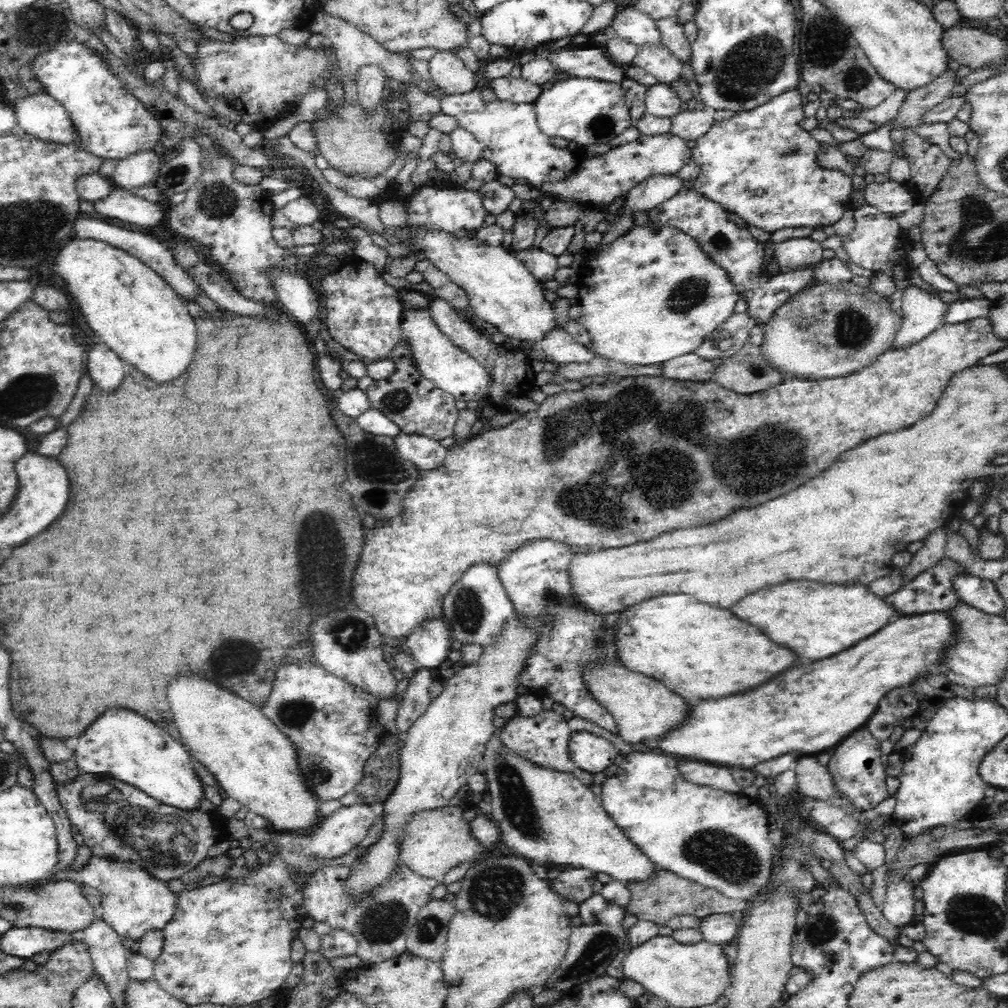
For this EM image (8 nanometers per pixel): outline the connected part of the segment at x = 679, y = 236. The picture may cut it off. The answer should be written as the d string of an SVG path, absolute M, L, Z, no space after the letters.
M648 219L644 224L640 226L634 226L622 236L618 236L616 240L612 240L606 248L602 250L589 251L588 260L580 268L579 280L576 282L578 292L577 295L578 302L580 302L581 317L579 322L583 324L583 327L588 331L590 335L590 340L595 350L595 354L602 358L609 358L610 360L615 360L616 362L623 362L624 364L629 364L630 366L636 366L640 364L661 364L666 361L672 360L676 357L681 357L690 354L706 340L706 336L712 334L714 330L719 330L734 314L734 308L736 308L736 301L738 300L738 291L734 281L730 279L729 272L726 268L722 267L721 264L716 263L712 256L709 256L700 245L700 242L696 240L693 236L686 234L684 231L680 230L678 227L668 223L662 223L662 221L656 221Z

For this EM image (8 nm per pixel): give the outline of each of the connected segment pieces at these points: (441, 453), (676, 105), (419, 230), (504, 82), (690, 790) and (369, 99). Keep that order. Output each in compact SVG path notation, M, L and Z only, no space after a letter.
M400 432L393 439L400 456L414 464L419 471L442 466L449 452L449 448L444 448L440 441L418 433Z
M656 83L647 87L645 96L646 113L656 118L672 118L681 112L681 99L668 84Z
M407 223L406 226L400 227L400 230L406 232L408 242L418 250L418 254L424 256L434 268L438 269L453 280L468 295L474 314L488 322L507 338L515 340L530 340L530 342L539 342L539 338L549 331L556 323L556 311L551 303L545 299L545 287L542 282L536 280L532 273L526 268L526 265L517 259L517 256L511 249L502 246L488 245L478 237L462 236L456 238L453 232L444 231L439 228L428 227L428 225L416 225Z
M510 75L486 80L484 82L494 89L496 99L506 100L513 104L531 104L542 94L541 84L532 84L522 77L514 78Z
M634 750L631 754L624 756L624 760L618 765L614 774L610 778L606 778L602 783L601 805L616 823L616 826L624 833L624 836L630 840L631 844L637 848L650 862L653 862L657 868L662 868L674 872L684 878L692 879L694 882L700 883L708 888L714 888L722 894L729 896L731 899L740 899L749 901L756 893L766 884L770 883L772 874L772 858L774 850L768 838L768 818L771 811L766 811L759 799L752 799L746 795L742 796L741 792L731 793L724 790L705 787L699 784L691 783L684 780L679 771L679 761L674 760L672 756L662 756L662 754L650 754L650 752L640 752Z
M376 64L362 65L357 75L357 96L366 110L380 104L386 73Z

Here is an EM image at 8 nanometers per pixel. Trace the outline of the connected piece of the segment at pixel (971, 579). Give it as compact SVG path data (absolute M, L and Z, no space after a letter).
M954 573L952 587L961 602L988 614L999 615L1004 608L1000 593L990 580L966 573Z

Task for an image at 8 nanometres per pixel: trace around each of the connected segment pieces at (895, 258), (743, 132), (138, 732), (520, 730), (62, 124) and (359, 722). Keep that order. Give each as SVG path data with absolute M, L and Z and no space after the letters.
M868 203L854 208L853 218L855 220L854 230L840 237L842 250L848 255L850 264L872 270L868 290L874 291L883 300L884 298L890 300L898 292L898 285L894 281L894 268L901 266L904 270L911 269L908 257L914 246L914 240L905 230L902 230L895 215L880 212L878 208Z
M796 89L774 96L757 108L738 112L729 120L715 122L702 138L694 141L692 161L701 168L694 179L694 189L762 232L772 234L784 228L832 226L851 208L850 196L854 186L848 174L818 164L816 140L812 140L810 131L802 127L805 119L804 98Z
M108 708L78 736L74 759L80 772L110 776L128 783L156 800L190 810L200 807L205 798L203 783L191 765L191 758L182 743L152 720L128 710Z
M541 710L532 716L518 715L506 720L506 726L500 729L500 735L506 746L512 751L528 758L528 760L546 768L560 771L574 771L575 764L569 755L568 741L571 730L565 714L558 714L554 710Z
M46 93L28 94L14 102L15 119L26 133L54 143L76 143L70 117Z
M284 661L273 671L273 685L267 699L260 704L261 711L290 739L307 789L318 804L353 792L363 777L366 759L378 748L386 734L377 720L380 697L328 672L314 661Z

